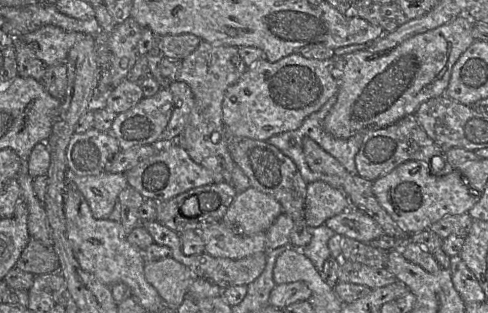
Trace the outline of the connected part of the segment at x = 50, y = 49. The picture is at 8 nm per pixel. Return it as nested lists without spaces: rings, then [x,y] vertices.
[[[46,25],[21,36],[20,39],[48,67],[65,64],[69,50],[78,39],[78,33]]]

